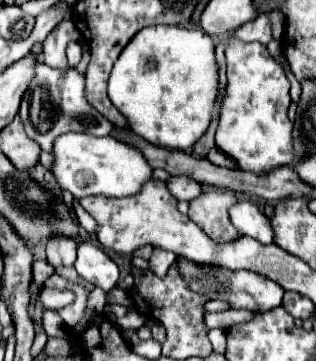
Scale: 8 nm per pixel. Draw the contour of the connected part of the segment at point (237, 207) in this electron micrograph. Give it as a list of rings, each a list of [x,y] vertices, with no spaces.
[[[239,201],[229,209],[229,215],[231,215],[231,221],[241,235],[253,237],[263,245],[273,243],[273,239],[275,239],[273,227],[271,227],[269,219],[253,203]]]

